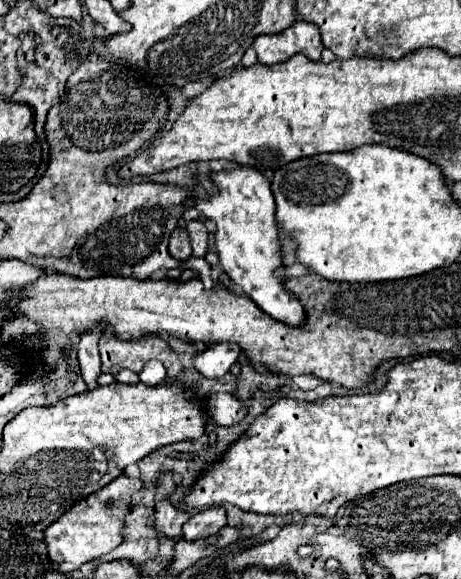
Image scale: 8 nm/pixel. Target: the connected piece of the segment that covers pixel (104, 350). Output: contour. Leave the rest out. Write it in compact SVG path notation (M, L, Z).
M103 330L99 340L101 354L101 370L105 374L115 374L123 368L139 374L143 366L157 358L165 364L169 376L177 376L183 368L177 354L169 348L169 344L161 336L141 336L141 340L117 340L113 332Z

